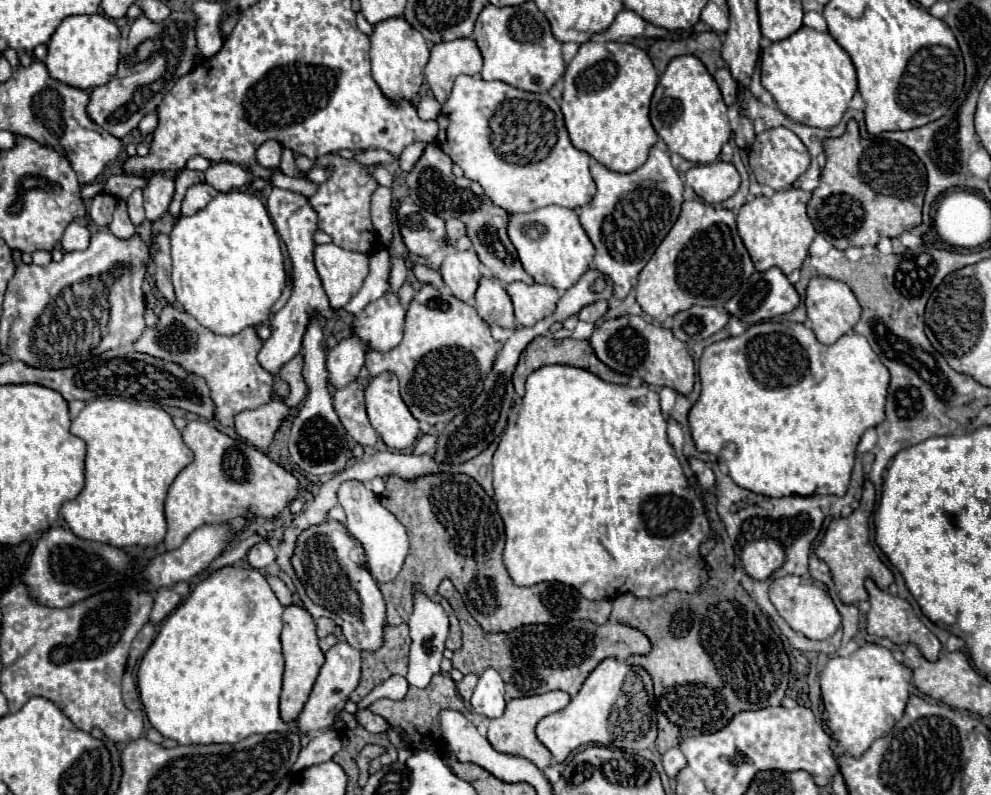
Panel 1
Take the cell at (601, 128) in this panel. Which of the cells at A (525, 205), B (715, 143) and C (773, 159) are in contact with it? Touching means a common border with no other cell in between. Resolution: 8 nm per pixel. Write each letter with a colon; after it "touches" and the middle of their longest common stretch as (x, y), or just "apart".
A: touches (568, 134)
B: touches (649, 108)
C: apart

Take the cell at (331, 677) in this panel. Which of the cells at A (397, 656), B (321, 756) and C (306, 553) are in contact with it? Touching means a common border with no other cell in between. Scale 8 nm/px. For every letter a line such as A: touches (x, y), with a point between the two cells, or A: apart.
A: touches (360, 674)
B: touches (320, 730)
C: touches (349, 643)

